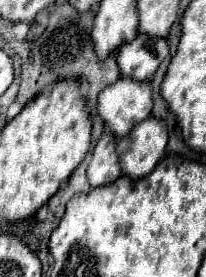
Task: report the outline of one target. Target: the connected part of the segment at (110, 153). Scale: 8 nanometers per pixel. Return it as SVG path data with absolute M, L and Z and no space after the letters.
M108 130L98 140L98 144L92 152L90 166L88 166L88 182L92 188L110 184L112 180L116 180L122 174L116 144L118 144L118 138Z

